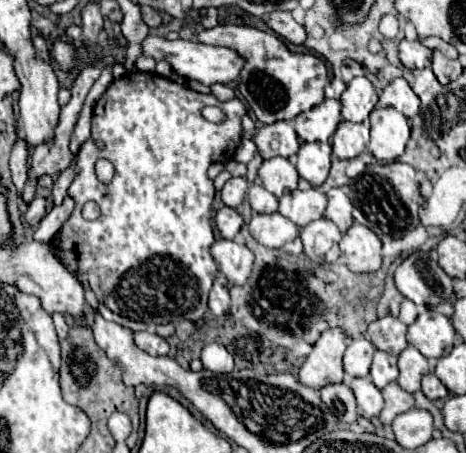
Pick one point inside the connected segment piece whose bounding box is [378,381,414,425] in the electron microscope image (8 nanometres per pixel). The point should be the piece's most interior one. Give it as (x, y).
(397, 400)

